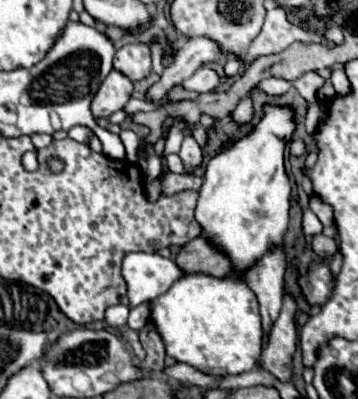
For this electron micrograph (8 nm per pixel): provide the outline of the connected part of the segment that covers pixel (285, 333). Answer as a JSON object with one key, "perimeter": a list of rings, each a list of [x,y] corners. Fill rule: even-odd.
{"perimeter":[[[291,293],[283,295],[283,307],[277,321],[271,325],[271,335],[267,339],[267,347],[263,347],[257,365],[273,373],[281,383],[289,383],[293,377],[293,355],[297,349],[297,301]]]}

